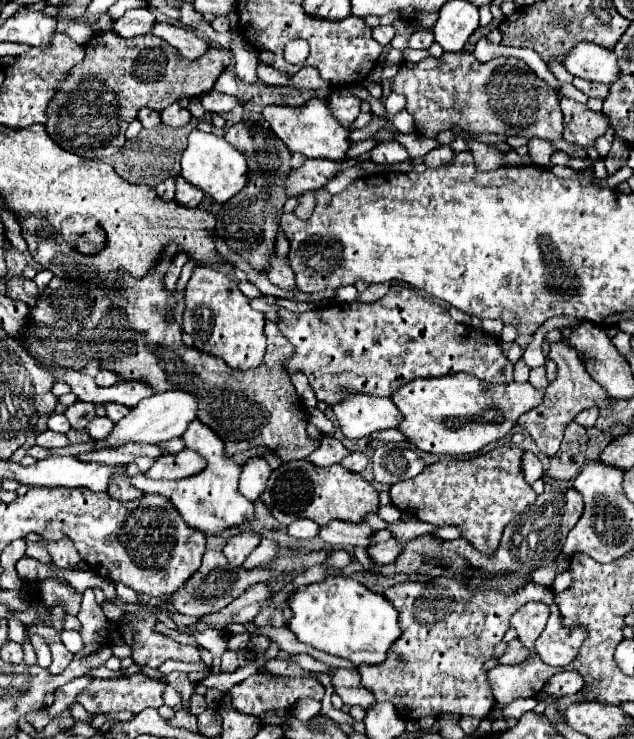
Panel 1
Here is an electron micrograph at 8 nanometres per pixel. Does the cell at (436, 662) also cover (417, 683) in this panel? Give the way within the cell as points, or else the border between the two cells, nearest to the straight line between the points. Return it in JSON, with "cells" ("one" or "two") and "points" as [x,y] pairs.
{"cells":"one","points":[[417,677]]}

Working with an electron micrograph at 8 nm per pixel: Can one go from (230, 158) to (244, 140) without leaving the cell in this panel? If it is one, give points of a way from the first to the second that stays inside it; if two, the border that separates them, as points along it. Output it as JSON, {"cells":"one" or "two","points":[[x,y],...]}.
{"cells":"two","points":[[222,204],[236,196],[236,193],[239,193],[247,185],[248,180],[246,158],[233,145],[230,145],[223,136]]}

